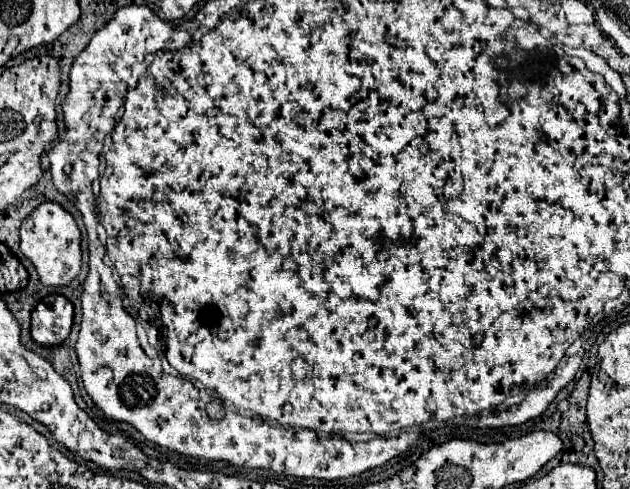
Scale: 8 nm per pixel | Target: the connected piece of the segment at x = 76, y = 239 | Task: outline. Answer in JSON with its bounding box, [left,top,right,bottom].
[21,202,81,286]

